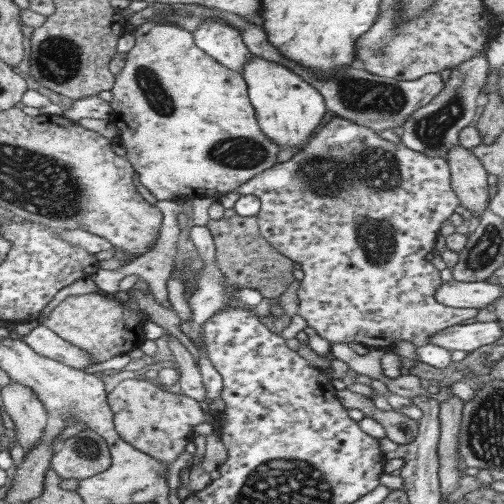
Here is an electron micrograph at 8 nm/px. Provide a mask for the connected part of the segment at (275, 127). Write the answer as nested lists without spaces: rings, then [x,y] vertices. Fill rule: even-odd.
[[[256,56],[245,65],[242,76],[262,134],[281,148],[302,150],[328,112],[321,93],[284,66]]]

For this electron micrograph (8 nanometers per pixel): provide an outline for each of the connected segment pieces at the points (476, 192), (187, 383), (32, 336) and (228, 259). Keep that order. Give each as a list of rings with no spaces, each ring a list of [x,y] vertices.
[[[454,145],[448,149],[446,158],[448,162],[448,169],[451,173],[451,186],[456,191],[460,205],[470,209],[472,214],[482,214],[484,209],[489,207],[488,194],[488,174],[482,166],[482,161],[472,153],[471,149],[464,147],[464,145]]]
[[[168,336],[168,346],[172,350],[172,358],[180,368],[179,382],[182,395],[189,396],[194,400],[206,400],[206,387],[202,383],[201,372],[194,361],[192,354],[175,337]]]
[[[44,324],[30,330],[21,339],[38,354],[57,360],[75,369],[84,370],[86,366],[96,363],[90,358],[90,354],[80,350],[78,346],[66,342],[64,338],[60,338]]]
[[[238,216],[230,218],[209,219],[207,223],[210,234],[213,236],[214,247],[216,251],[216,266],[218,270],[224,273],[224,276],[230,283],[238,286],[240,289],[252,289],[262,293],[263,297],[279,297],[295,281],[292,272],[294,272],[294,261],[275,248],[262,237],[259,231],[259,218],[254,216]]]

